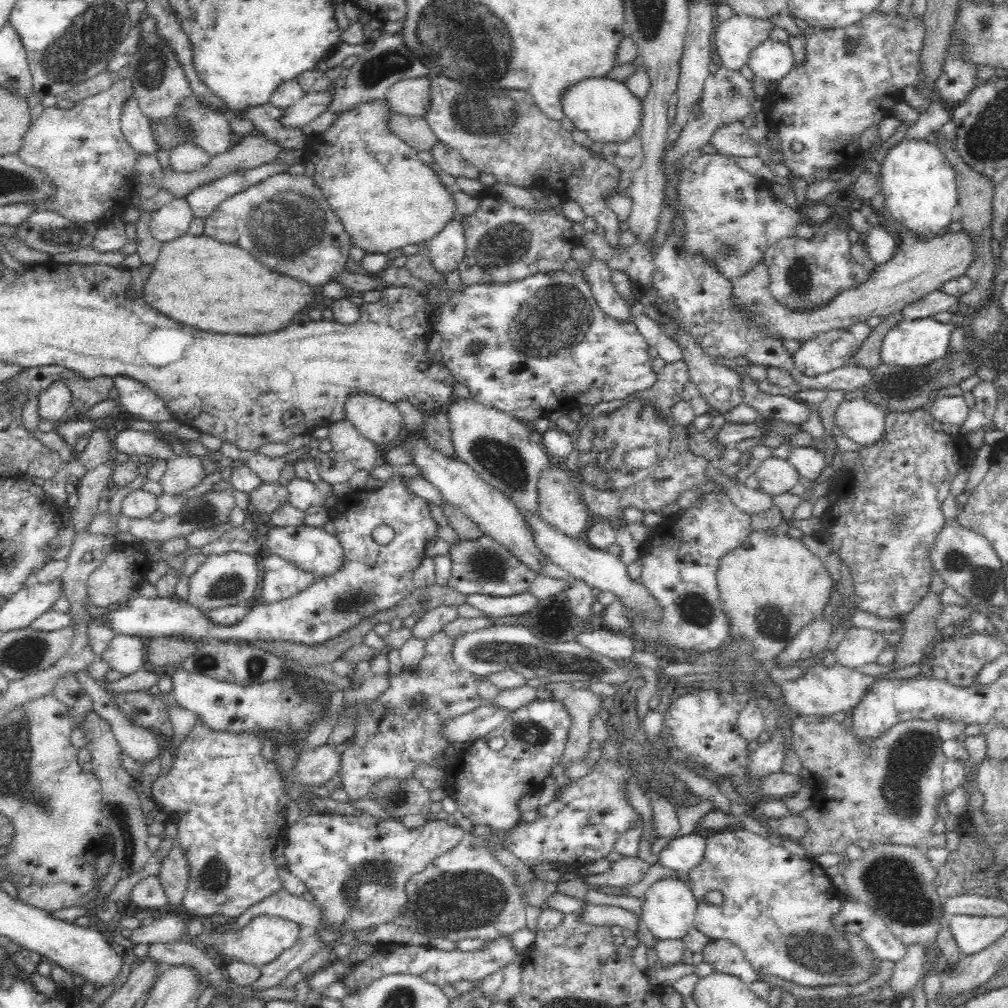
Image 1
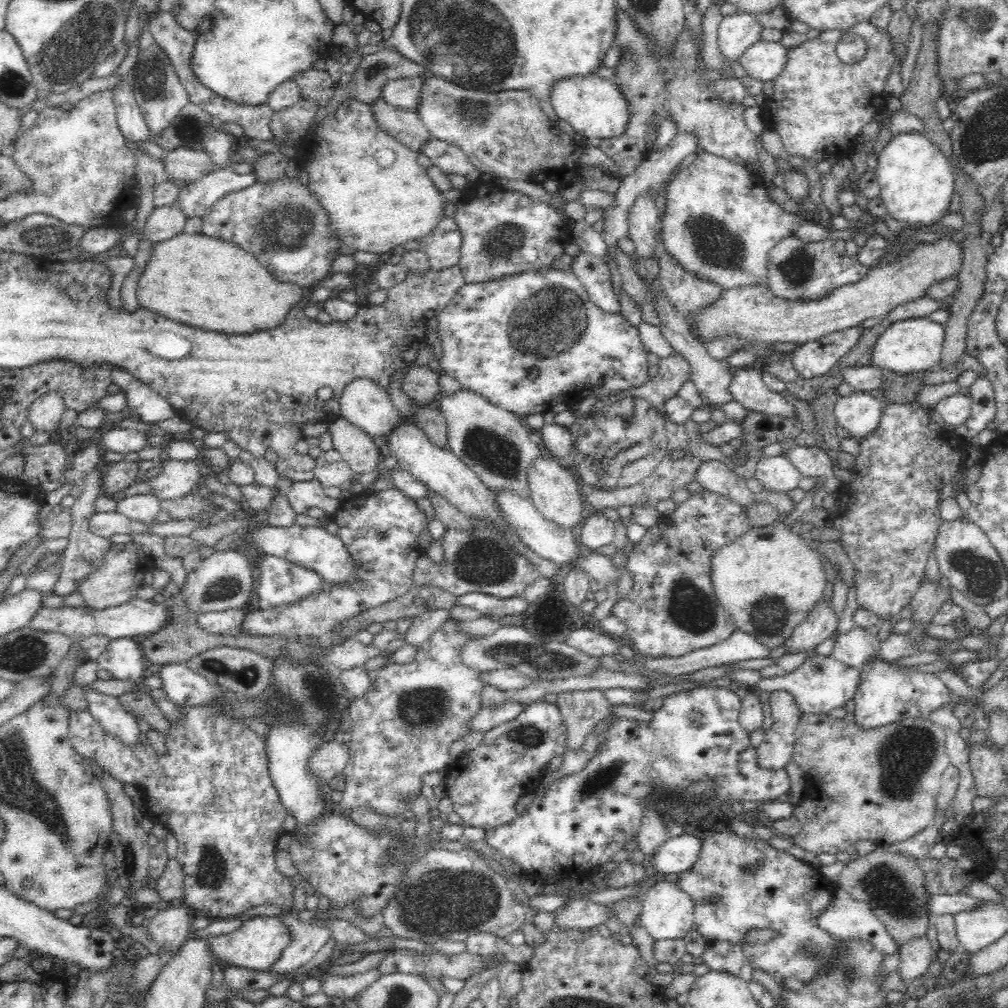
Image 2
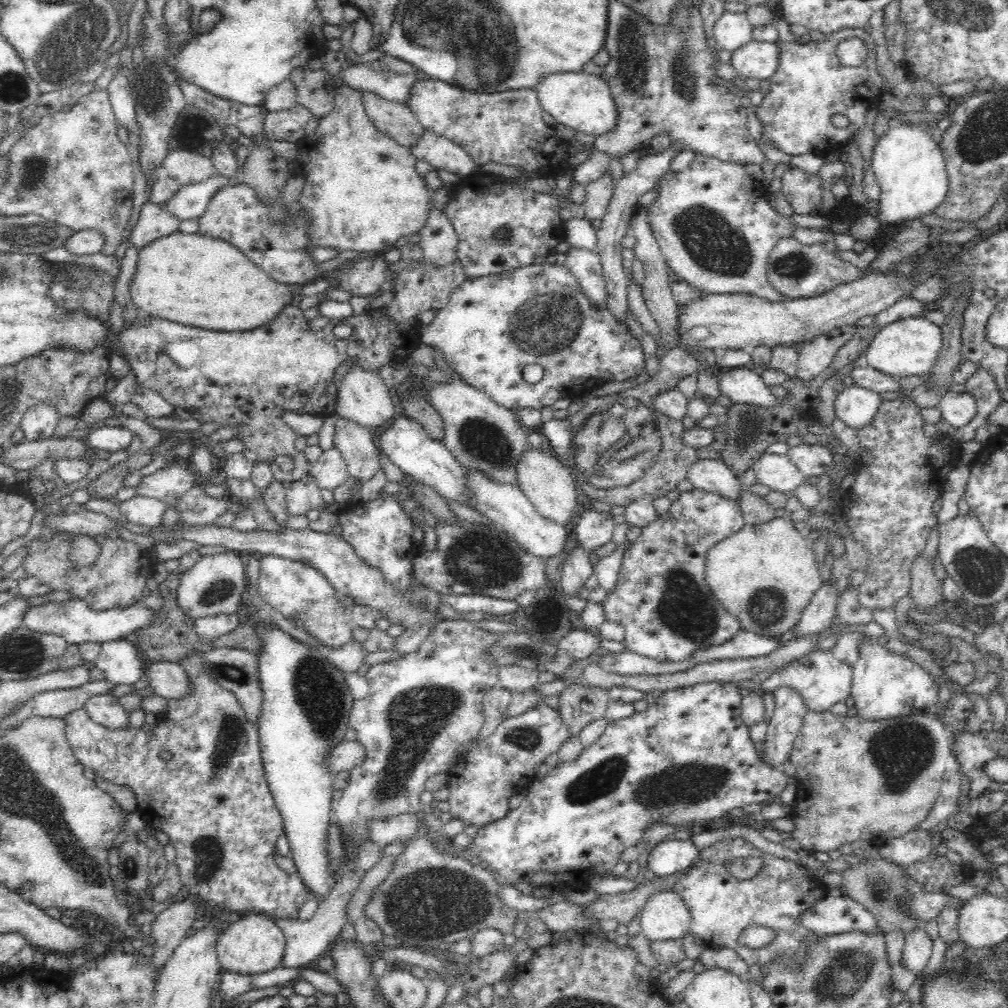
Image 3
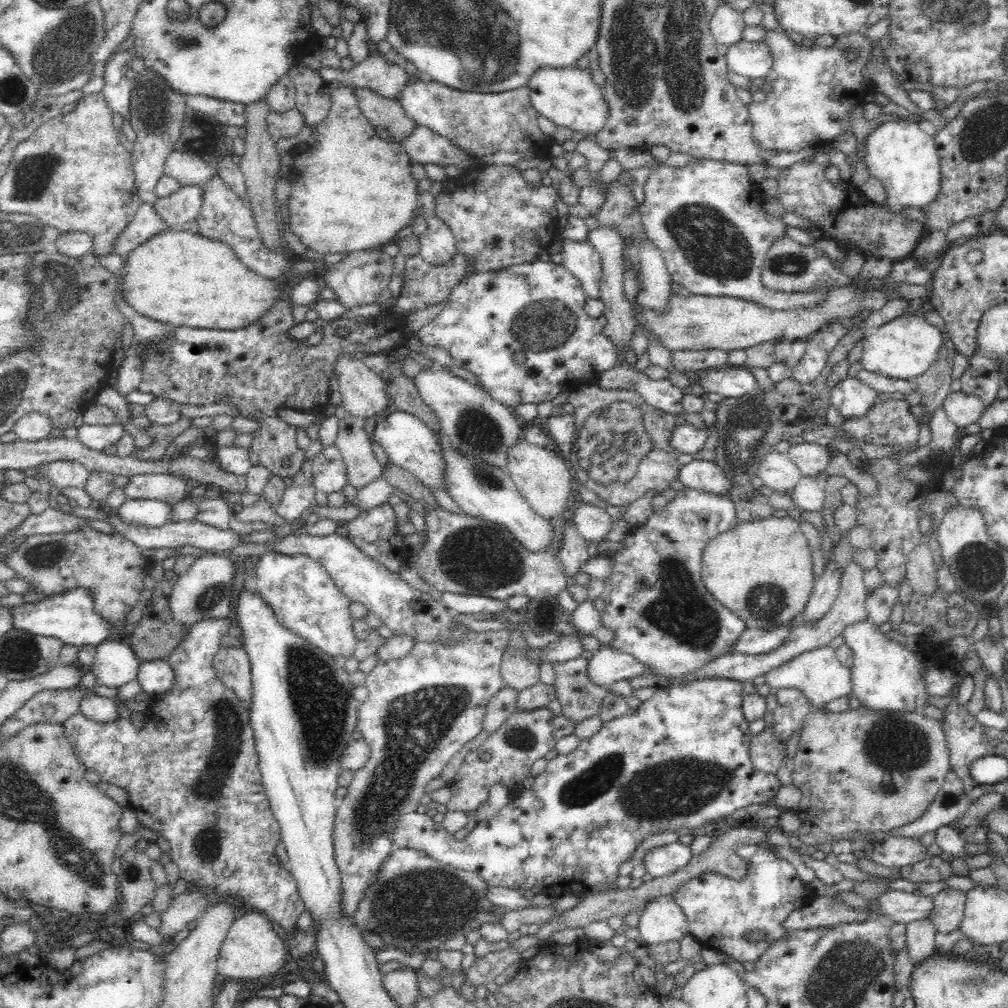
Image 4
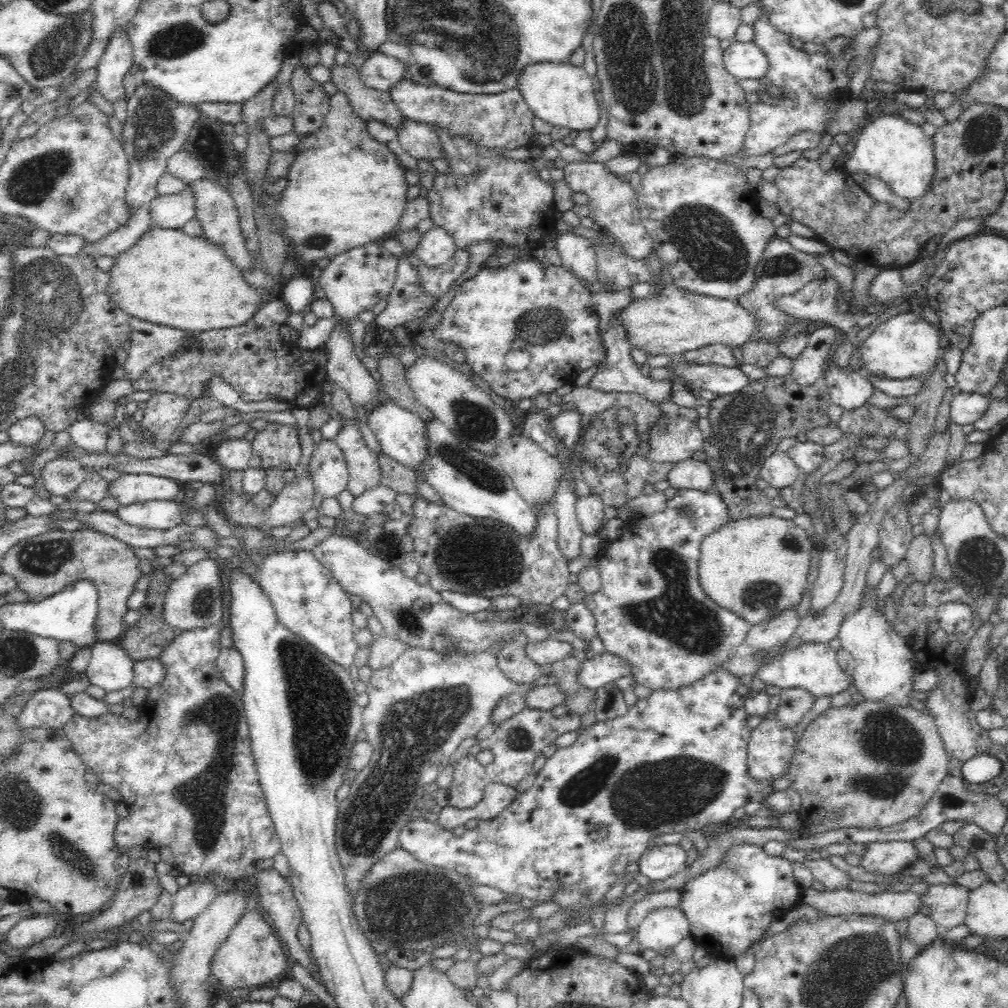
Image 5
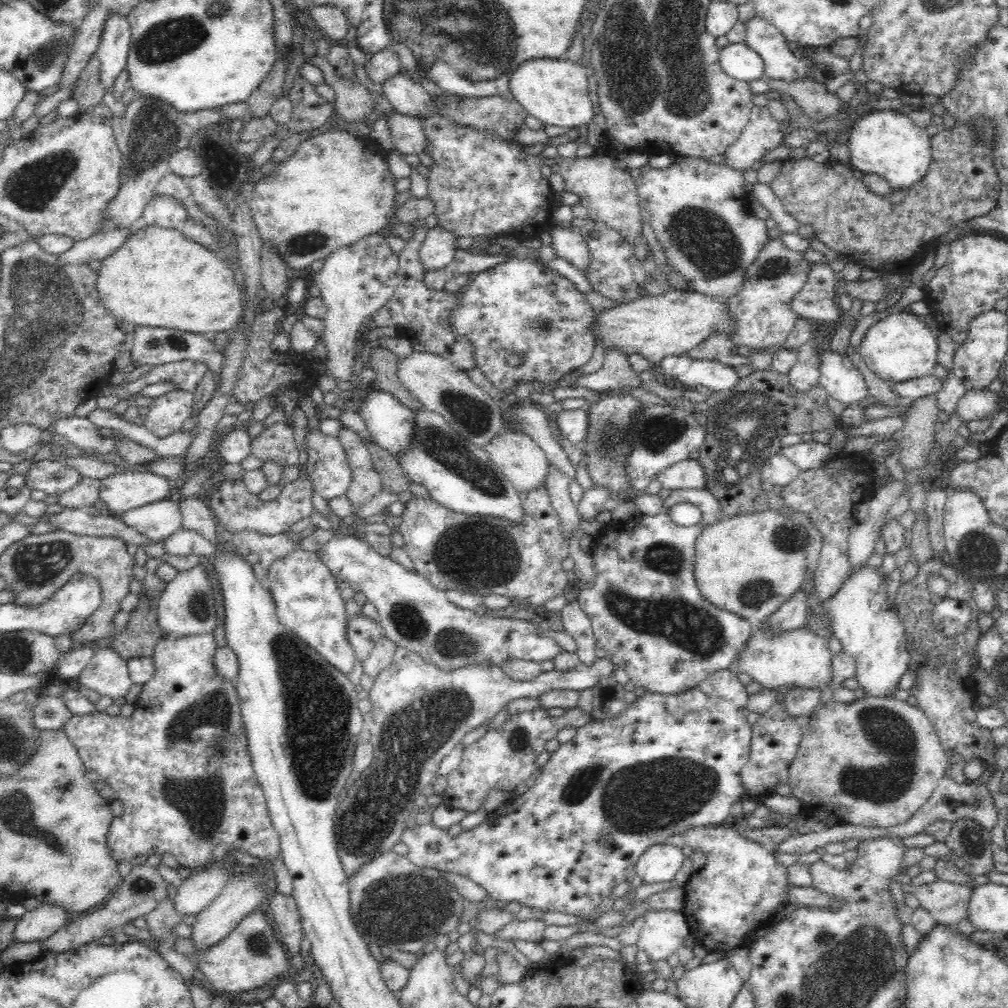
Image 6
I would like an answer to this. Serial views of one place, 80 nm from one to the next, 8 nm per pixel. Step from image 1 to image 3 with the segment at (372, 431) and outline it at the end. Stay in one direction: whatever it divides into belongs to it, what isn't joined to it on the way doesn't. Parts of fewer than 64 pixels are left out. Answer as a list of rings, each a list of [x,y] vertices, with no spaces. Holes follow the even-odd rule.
[[[357,364],[348,369],[337,392],[335,413],[339,417],[357,421],[372,430],[372,428],[380,428],[386,424],[390,425],[396,418],[396,410],[396,402],[392,399],[389,388],[380,375]]]

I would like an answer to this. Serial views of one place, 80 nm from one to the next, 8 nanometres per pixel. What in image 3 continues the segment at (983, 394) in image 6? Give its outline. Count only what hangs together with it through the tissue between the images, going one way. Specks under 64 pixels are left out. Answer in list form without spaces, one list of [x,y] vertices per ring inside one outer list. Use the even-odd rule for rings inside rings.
[[[948,390],[939,401],[938,409],[942,412],[942,420],[954,428],[966,426],[978,414],[976,398],[968,392]]]

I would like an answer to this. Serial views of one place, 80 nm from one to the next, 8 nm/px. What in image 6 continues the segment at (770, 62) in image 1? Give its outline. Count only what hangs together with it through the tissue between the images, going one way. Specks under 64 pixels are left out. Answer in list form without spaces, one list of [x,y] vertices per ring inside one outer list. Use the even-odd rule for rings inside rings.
[[[729,43],[719,49],[718,58],[722,71],[728,76],[751,84],[764,81],[762,57],[746,43]]]

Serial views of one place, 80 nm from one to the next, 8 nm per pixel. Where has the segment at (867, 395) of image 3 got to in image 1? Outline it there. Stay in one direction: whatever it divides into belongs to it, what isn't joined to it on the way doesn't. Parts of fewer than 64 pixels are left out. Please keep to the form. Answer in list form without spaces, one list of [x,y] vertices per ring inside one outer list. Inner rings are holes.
[[[866,398],[844,400],[835,412],[834,424],[860,446],[874,444],[884,432],[885,414]]]

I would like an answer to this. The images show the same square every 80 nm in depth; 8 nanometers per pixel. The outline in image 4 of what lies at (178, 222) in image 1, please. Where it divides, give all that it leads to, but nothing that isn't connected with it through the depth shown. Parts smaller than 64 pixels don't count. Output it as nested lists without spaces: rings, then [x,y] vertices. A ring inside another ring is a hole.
[[[141,203],[133,219],[128,222],[118,238],[114,238],[110,253],[123,257],[152,234],[168,228],[170,228],[168,223],[158,216],[151,203]]]

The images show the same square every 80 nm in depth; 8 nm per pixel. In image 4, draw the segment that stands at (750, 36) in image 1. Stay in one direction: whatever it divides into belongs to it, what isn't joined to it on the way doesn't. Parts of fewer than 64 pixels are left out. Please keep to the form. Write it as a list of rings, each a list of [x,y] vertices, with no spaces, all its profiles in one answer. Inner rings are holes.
[[[720,1],[709,20],[711,35],[716,42],[728,46],[732,46],[740,40],[744,26],[746,23],[744,23],[742,13],[724,1]]]

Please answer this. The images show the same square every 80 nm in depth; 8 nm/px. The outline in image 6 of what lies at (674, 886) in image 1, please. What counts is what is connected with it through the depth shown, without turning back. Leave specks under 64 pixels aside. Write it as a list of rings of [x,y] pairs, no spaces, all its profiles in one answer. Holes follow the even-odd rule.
[[[650,910],[644,915],[636,946],[646,952],[649,962],[656,963],[676,954],[689,934],[690,925],[683,911]]]

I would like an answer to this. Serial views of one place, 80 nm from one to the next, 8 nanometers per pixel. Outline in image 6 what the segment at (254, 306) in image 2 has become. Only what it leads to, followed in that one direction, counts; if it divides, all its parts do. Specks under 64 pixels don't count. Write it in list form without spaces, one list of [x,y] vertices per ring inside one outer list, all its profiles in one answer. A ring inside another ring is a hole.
[[[140,222],[112,254],[102,258],[96,272],[95,288],[105,310],[113,318],[129,322],[135,328],[148,326],[213,335],[234,329],[243,318],[243,290],[235,284],[233,270],[229,270],[214,251],[188,240],[178,229],[160,228]]]

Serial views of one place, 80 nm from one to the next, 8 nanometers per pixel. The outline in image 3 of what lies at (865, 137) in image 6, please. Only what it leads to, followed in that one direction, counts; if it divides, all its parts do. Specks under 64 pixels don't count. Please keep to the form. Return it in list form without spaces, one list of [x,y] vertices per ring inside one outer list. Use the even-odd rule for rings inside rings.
[[[891,122],[886,131],[880,136],[876,135],[869,166],[881,186],[876,216],[881,224],[899,224],[903,221],[917,219],[922,214],[930,214],[946,196],[948,175],[946,175],[944,155],[938,143],[918,124]]]

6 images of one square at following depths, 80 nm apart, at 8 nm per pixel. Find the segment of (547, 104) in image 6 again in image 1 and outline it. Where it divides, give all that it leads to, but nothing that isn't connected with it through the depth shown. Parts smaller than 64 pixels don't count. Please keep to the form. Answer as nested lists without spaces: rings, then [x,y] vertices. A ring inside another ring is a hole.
[[[600,76],[584,78],[562,92],[560,105],[564,118],[570,118],[576,129],[586,132],[590,141],[626,142],[641,129],[643,104],[630,93],[626,83],[614,79]]]

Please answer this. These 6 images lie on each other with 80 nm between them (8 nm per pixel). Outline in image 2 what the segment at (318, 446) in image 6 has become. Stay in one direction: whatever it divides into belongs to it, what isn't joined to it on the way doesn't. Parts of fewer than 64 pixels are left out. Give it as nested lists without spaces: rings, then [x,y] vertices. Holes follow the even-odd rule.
[[[336,450],[322,451],[315,458],[314,478],[323,486],[344,486],[352,472],[348,463]]]

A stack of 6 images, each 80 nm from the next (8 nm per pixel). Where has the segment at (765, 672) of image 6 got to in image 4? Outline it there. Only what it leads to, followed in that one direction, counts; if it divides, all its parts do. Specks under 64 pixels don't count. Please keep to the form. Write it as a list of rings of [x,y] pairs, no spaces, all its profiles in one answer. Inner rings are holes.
[[[829,645],[808,650],[808,652],[796,656],[792,660],[788,660],[788,662],[784,662],[784,664],[768,670],[764,674],[764,678],[765,683],[774,690],[784,687],[800,689],[808,697],[812,708],[825,706],[830,700],[846,696],[853,689],[851,669],[842,666],[842,663],[838,660],[837,654],[835,653],[835,649]]]

